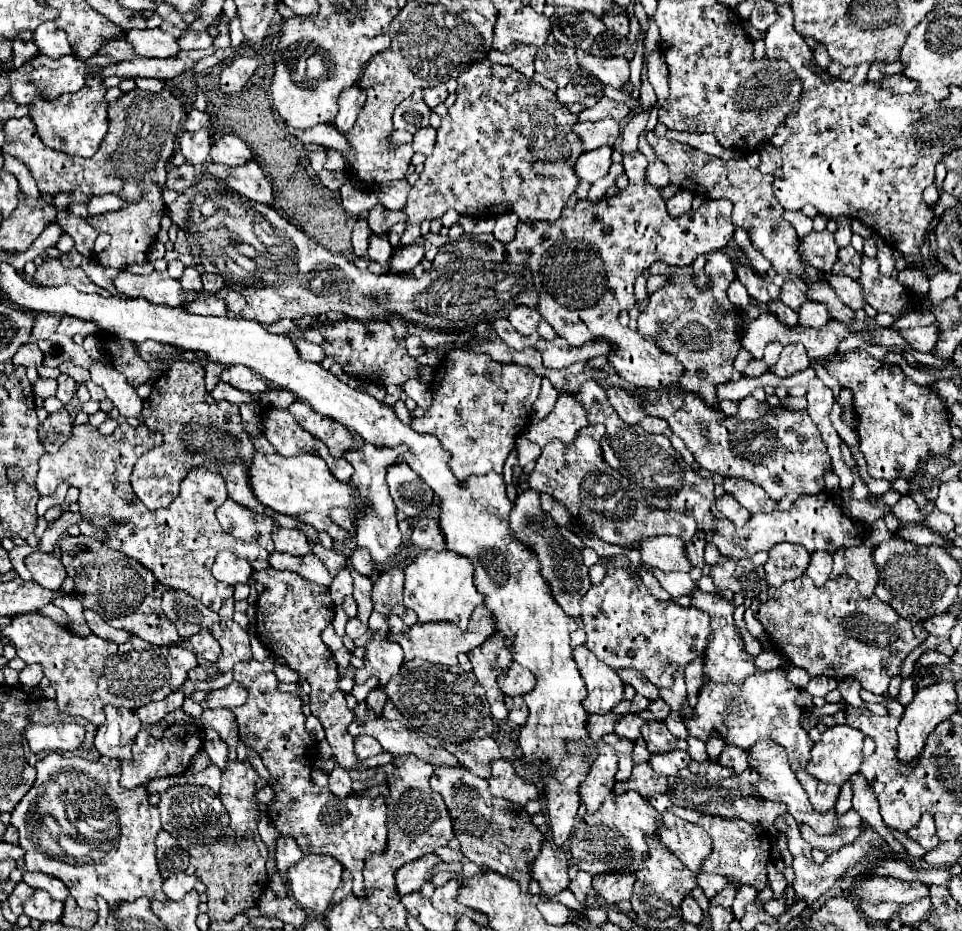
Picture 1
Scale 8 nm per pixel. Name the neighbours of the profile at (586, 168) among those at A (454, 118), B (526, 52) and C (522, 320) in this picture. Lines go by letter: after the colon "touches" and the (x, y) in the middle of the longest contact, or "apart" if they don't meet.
A: touches (573, 166)
B: apart
C: apart

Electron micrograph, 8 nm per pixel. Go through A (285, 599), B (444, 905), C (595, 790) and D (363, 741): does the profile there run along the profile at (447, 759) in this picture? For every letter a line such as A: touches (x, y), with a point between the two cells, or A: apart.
A: touches (349, 724)
B: apart
C: apart
D: touches (372, 737)

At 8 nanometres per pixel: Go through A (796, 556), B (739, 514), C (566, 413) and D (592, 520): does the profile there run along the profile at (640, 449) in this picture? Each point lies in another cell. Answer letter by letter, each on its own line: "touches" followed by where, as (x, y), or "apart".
A: touches (791, 543)
B: touches (730, 519)
C: touches (582, 406)
D: touches (631, 484)

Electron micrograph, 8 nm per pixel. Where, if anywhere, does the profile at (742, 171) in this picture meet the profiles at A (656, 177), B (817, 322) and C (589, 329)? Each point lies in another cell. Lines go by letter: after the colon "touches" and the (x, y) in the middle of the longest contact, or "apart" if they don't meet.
A: touches (666, 168)
B: touches (826, 306)
C: touches (731, 210)

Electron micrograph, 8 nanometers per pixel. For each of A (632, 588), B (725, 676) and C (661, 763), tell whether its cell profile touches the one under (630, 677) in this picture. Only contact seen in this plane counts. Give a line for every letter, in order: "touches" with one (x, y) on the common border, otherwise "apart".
A: touches (642, 674)
B: apart
C: apart

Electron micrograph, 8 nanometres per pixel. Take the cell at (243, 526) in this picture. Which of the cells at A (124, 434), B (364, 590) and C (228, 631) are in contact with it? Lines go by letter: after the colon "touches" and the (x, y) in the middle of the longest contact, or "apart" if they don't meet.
A: touches (233, 535)
B: apart
C: apart

